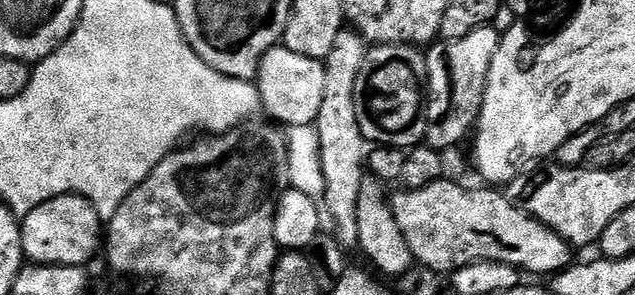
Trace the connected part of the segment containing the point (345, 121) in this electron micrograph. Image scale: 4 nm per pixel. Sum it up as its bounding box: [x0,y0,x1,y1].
[314,28,369,251]

